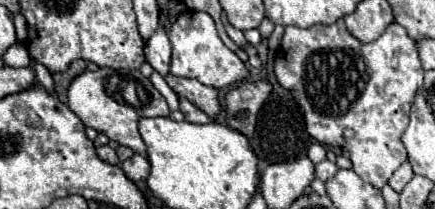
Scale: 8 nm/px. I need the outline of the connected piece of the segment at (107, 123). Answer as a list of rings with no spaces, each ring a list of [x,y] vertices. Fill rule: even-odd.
[[[113,68],[83,72],[71,82],[67,98],[69,98],[69,108],[81,118],[85,126],[91,126],[101,134],[107,134],[109,140],[129,146],[135,154],[141,156],[147,156],[147,146],[137,130],[139,120],[147,116],[169,116],[171,112],[165,98],[157,92],[151,80],[145,78],[139,70],[133,70],[129,74],[121,74]],[[121,100],[127,100],[127,104]]]

